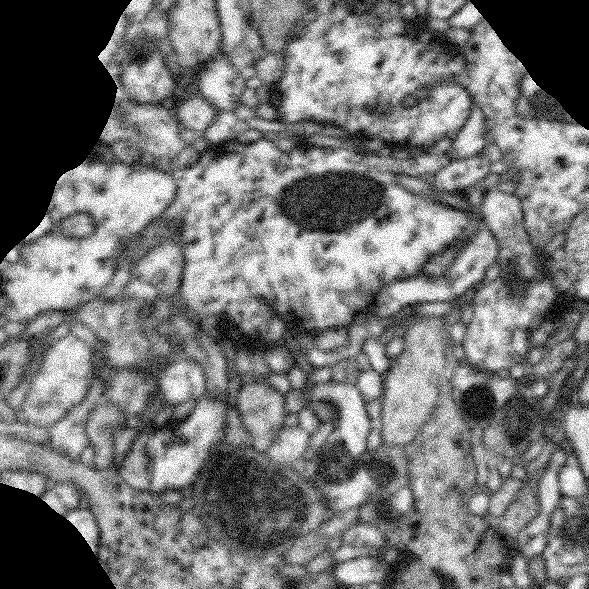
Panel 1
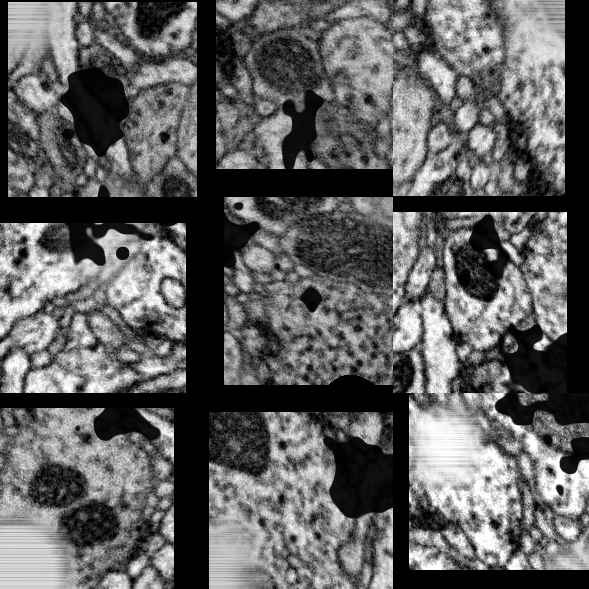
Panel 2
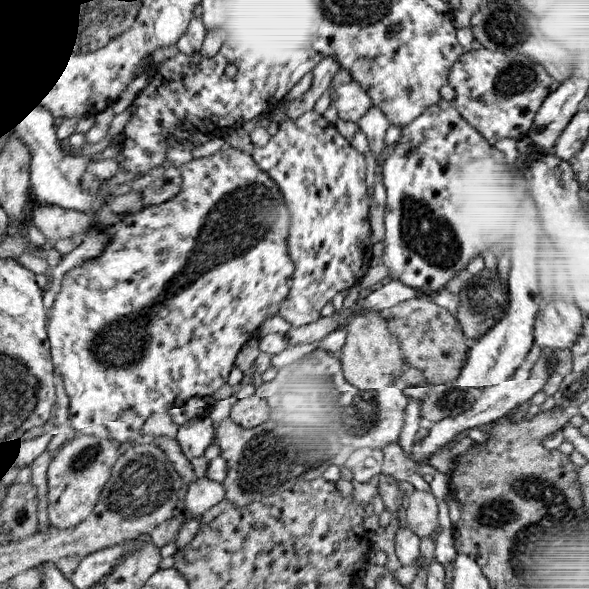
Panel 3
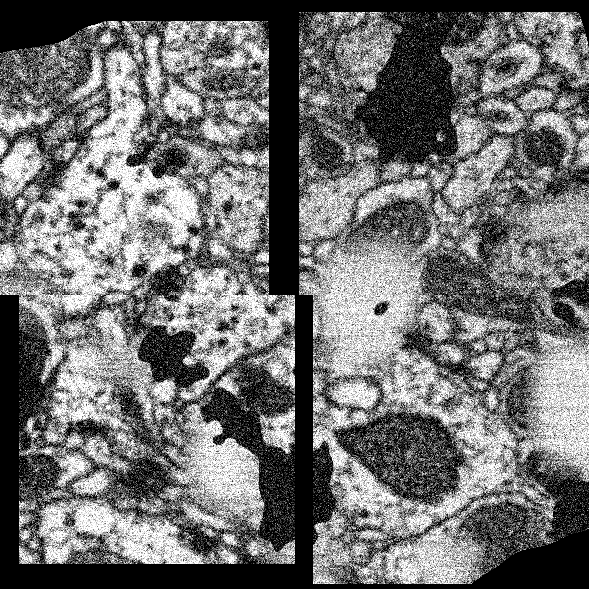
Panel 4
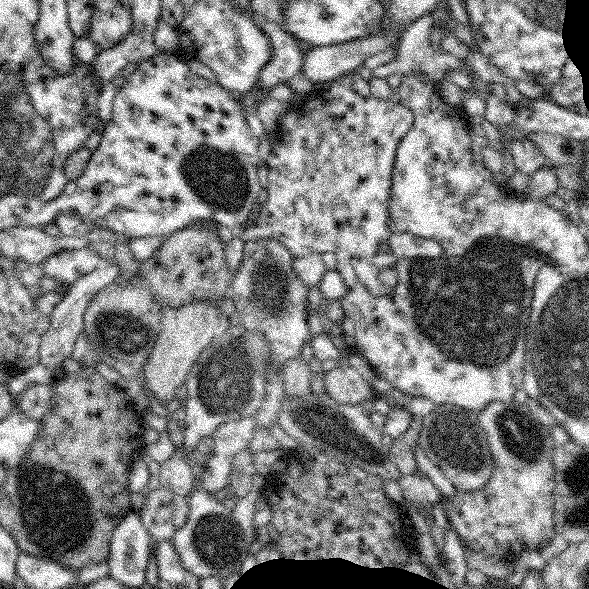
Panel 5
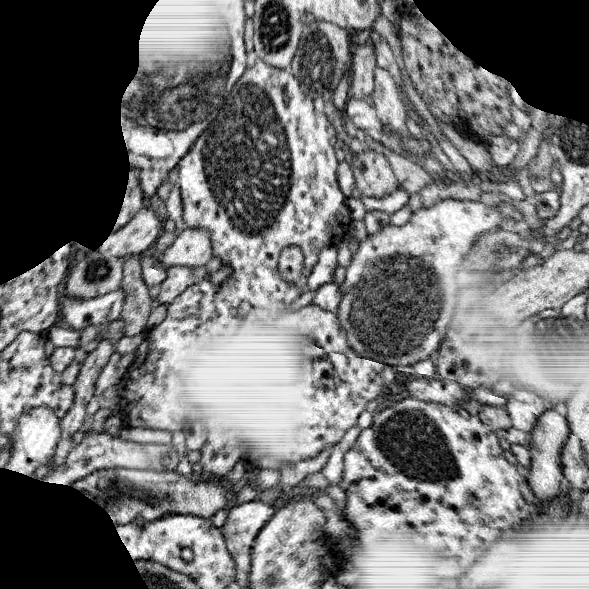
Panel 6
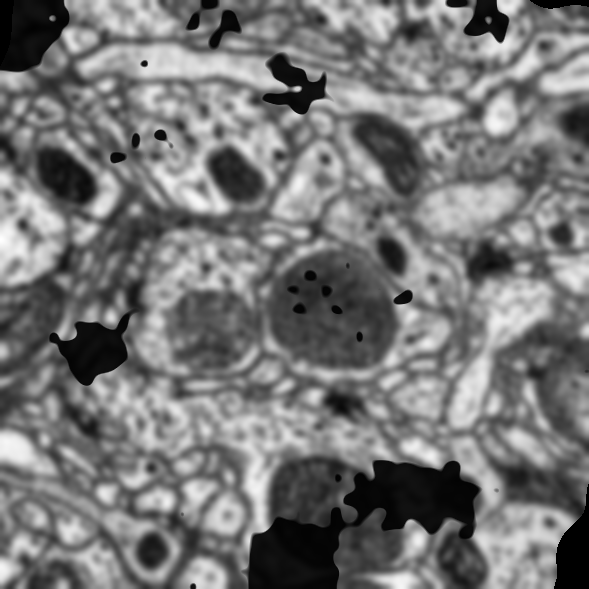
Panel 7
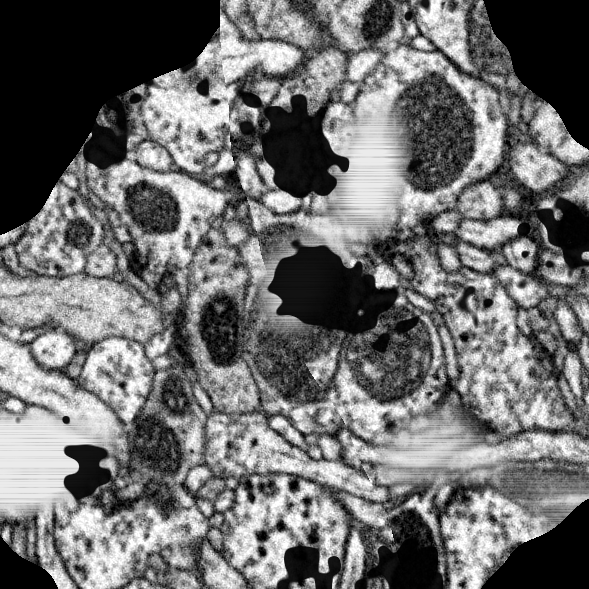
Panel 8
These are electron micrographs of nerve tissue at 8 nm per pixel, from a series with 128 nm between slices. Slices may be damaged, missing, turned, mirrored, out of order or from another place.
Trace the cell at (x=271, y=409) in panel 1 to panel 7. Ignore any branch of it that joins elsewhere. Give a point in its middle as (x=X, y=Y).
(x=423, y=396)

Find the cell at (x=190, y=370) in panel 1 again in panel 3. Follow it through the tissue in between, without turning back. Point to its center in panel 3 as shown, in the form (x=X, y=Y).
(x=194, y=438)

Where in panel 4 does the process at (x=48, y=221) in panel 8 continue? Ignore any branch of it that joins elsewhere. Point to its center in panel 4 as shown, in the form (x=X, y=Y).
(x=503, y=114)

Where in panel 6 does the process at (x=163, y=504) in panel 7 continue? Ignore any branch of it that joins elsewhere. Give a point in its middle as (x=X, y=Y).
(x=105, y=310)

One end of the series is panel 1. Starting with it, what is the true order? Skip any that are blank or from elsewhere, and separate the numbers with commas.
1, 2, 3, 4, 5, 6, 7, 8

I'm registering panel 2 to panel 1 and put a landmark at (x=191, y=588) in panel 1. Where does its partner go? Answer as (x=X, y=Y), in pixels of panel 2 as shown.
(x=341, y=330)

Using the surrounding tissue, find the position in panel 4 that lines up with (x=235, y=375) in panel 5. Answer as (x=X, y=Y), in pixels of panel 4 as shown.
(x=396, y=235)

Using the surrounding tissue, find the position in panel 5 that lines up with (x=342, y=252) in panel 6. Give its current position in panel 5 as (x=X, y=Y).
(x=336, y=307)

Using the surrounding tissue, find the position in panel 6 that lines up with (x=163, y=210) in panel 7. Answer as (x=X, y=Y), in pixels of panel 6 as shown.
(x=325, y=477)

